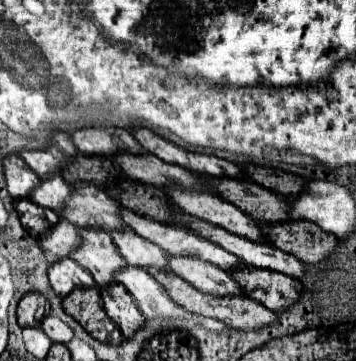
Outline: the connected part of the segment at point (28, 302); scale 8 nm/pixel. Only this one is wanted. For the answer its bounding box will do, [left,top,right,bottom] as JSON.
[18,292,44,328]

